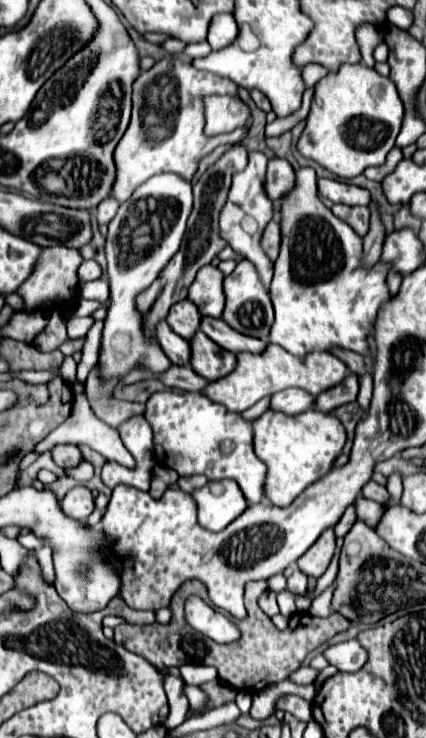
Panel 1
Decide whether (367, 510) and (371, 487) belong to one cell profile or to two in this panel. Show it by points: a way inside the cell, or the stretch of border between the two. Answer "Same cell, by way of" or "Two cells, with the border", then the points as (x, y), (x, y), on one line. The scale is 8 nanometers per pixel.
Two cells, with the border (361, 495), (364, 498), (367, 498), (368, 500), (378, 502), (379, 505), (387, 506)

